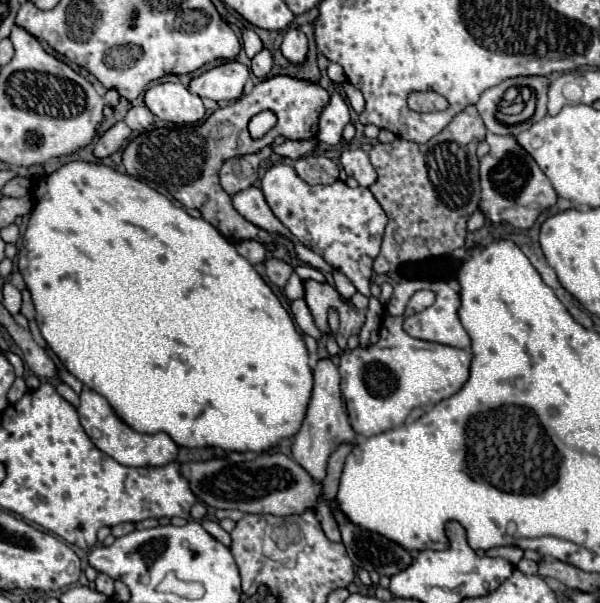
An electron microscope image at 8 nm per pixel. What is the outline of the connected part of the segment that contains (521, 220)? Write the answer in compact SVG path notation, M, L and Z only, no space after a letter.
M486 134L486 142L490 144L490 152L480 158L480 186L482 200L480 210L486 214L490 222L508 222L516 228L530 228L538 214L548 206L556 204L556 190L552 188L546 174L538 168L534 158L518 144L512 134Z

